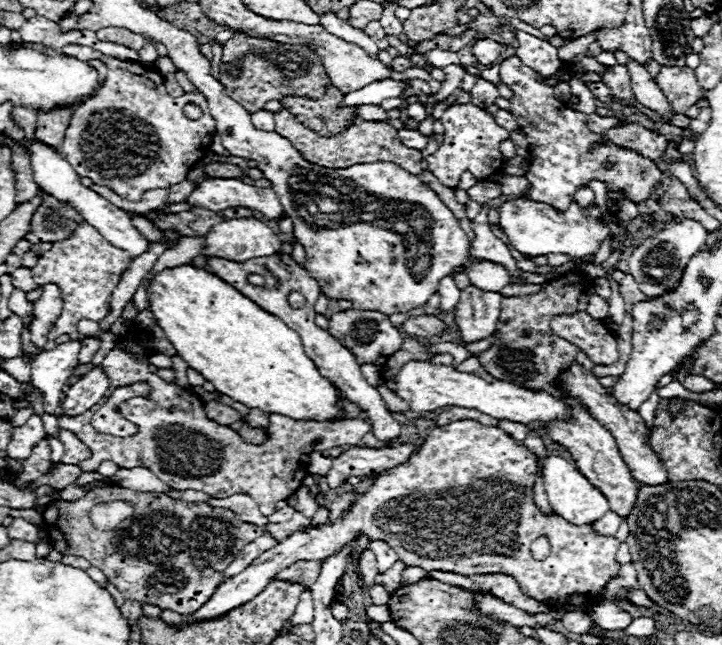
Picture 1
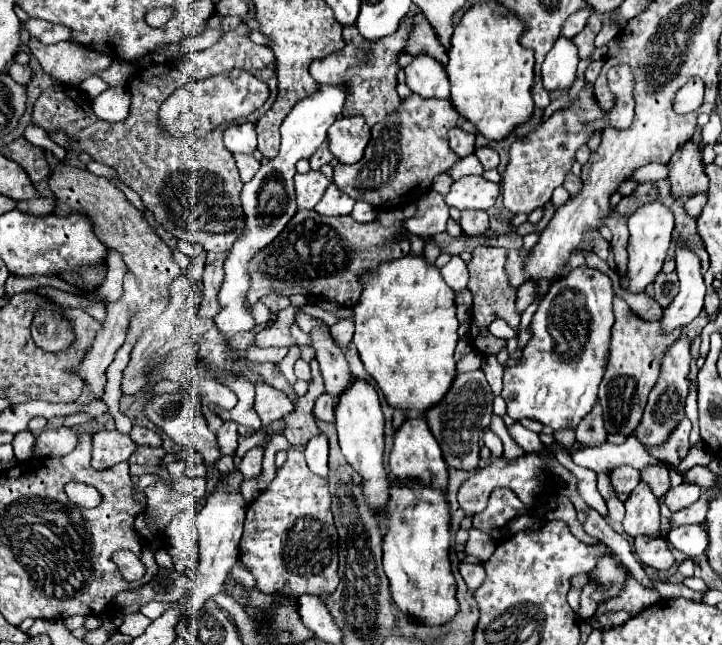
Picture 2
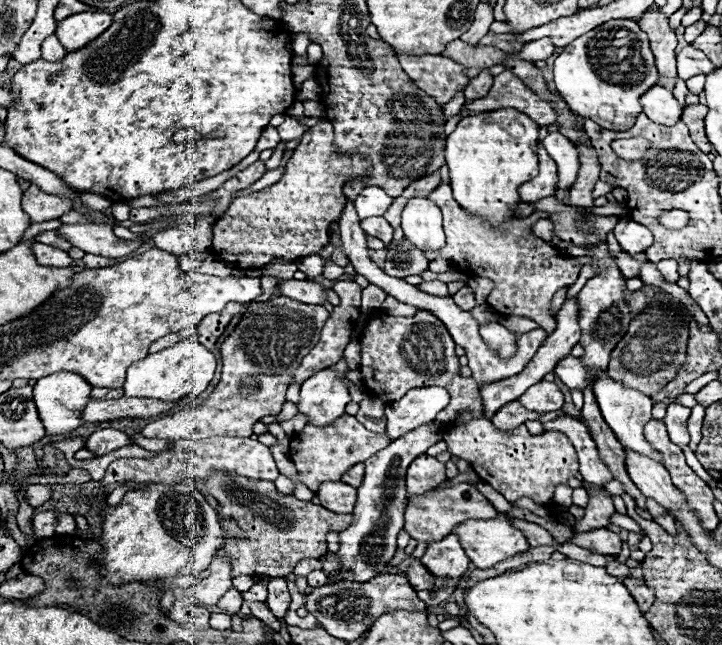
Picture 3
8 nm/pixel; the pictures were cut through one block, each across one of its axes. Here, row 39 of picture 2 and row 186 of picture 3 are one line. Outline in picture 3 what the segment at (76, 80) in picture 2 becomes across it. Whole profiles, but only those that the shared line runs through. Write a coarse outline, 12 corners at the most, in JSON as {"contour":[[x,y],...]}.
{"contour":[[30,186],[22,210],[32,224],[56,220],[70,200]]}

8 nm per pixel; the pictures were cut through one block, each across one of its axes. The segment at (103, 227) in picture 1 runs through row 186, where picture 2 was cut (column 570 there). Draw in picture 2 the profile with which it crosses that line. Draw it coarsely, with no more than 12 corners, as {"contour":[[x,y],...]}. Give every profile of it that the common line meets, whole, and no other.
{"contour":[[558,38],[542,64],[548,92],[574,84],[578,50]]}

